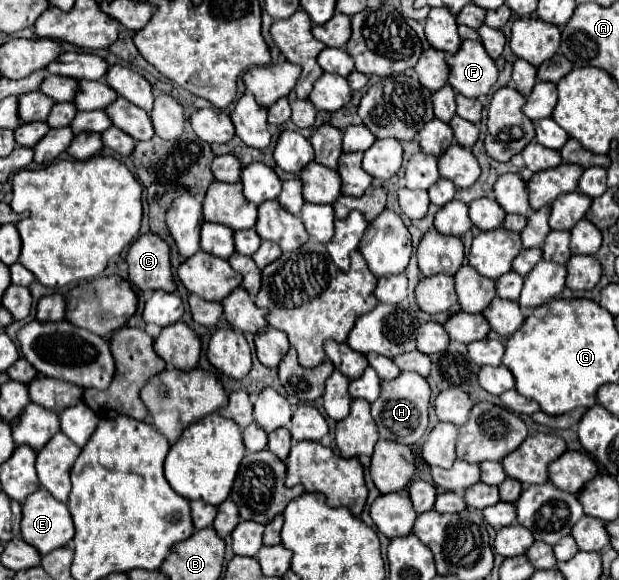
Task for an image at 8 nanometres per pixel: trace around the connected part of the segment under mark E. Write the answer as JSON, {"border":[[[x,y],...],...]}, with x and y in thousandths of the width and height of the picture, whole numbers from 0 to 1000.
{"border":[[[71,840],[52,850],[36,874],[36,926],[42,936],[58,943],[65,957],[74,957],[94,943],[110,940],[110,933],[120,926],[120,902],[110,871],[87,860]]]}

